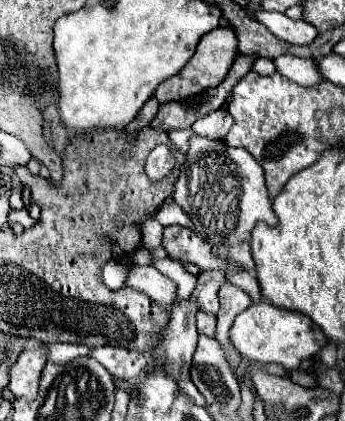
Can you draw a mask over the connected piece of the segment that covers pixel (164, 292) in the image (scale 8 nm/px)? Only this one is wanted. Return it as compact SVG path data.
M135 266L129 272L127 286L139 292L145 292L163 308L171 308L177 300L177 284L163 276L155 266Z

